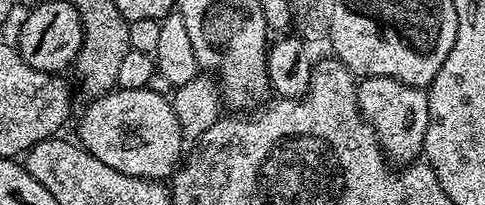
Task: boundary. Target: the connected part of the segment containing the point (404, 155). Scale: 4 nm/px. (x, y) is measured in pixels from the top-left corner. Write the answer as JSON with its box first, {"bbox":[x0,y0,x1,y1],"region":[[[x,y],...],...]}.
{"bbox":[357,76,429,166],"region":[[[380,76],[360,79],[357,87],[359,109],[373,126],[388,161],[406,166],[422,157],[425,130],[429,130],[429,98],[426,91]]]}

